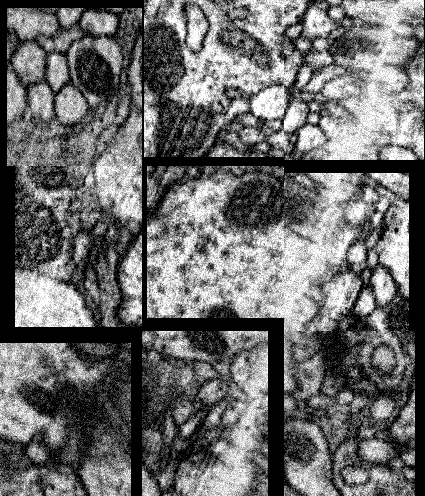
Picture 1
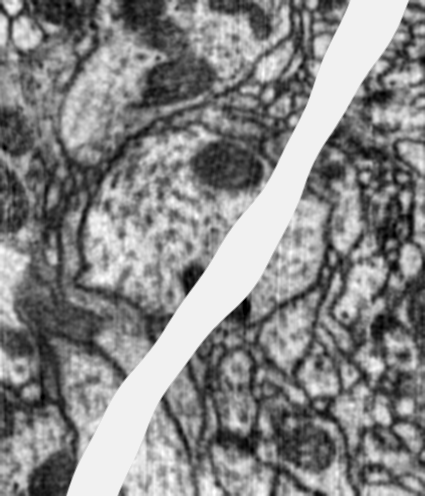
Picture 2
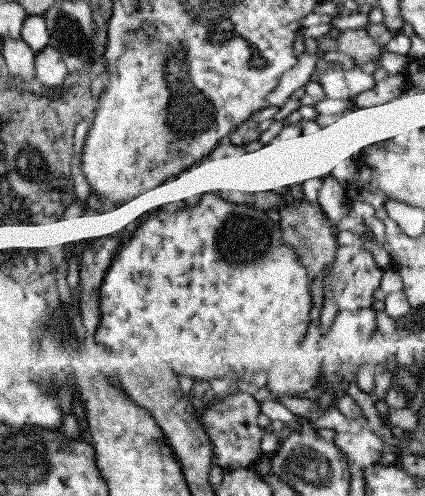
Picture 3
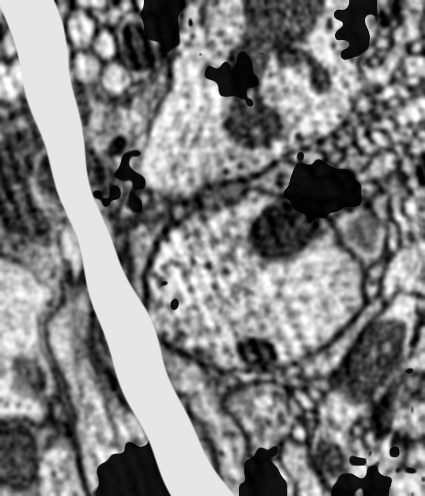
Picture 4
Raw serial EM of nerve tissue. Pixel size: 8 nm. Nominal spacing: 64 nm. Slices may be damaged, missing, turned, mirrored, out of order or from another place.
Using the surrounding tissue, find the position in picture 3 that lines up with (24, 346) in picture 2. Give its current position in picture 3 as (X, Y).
(63, 395)

